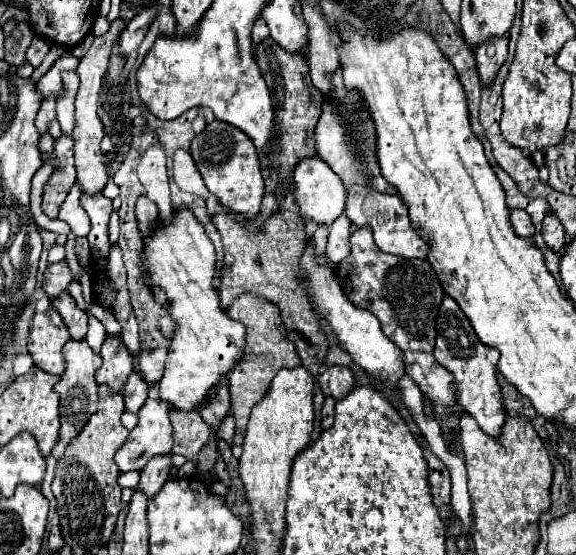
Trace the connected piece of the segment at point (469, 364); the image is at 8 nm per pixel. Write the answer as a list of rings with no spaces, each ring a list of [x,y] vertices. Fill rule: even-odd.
[[[446,297],[442,301],[440,313],[438,313],[438,335],[436,335],[436,349],[434,349],[436,361],[448,369],[458,385],[458,401],[460,407],[476,419],[480,429],[488,433],[490,437],[498,439],[502,425],[506,421],[506,409],[502,401],[502,389],[498,385],[496,377],[496,363],[500,353],[492,347],[486,347],[480,343],[478,335],[474,335],[474,329],[458,303],[452,297]]]

